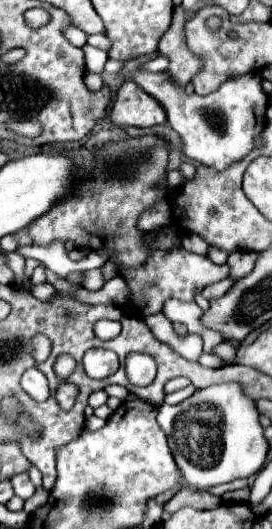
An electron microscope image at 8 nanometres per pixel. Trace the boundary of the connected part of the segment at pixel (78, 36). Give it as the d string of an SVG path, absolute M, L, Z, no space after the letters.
M68 28L68 30L66 30L66 38L68 38L74 46L84 46L88 34L82 32L80 28Z

